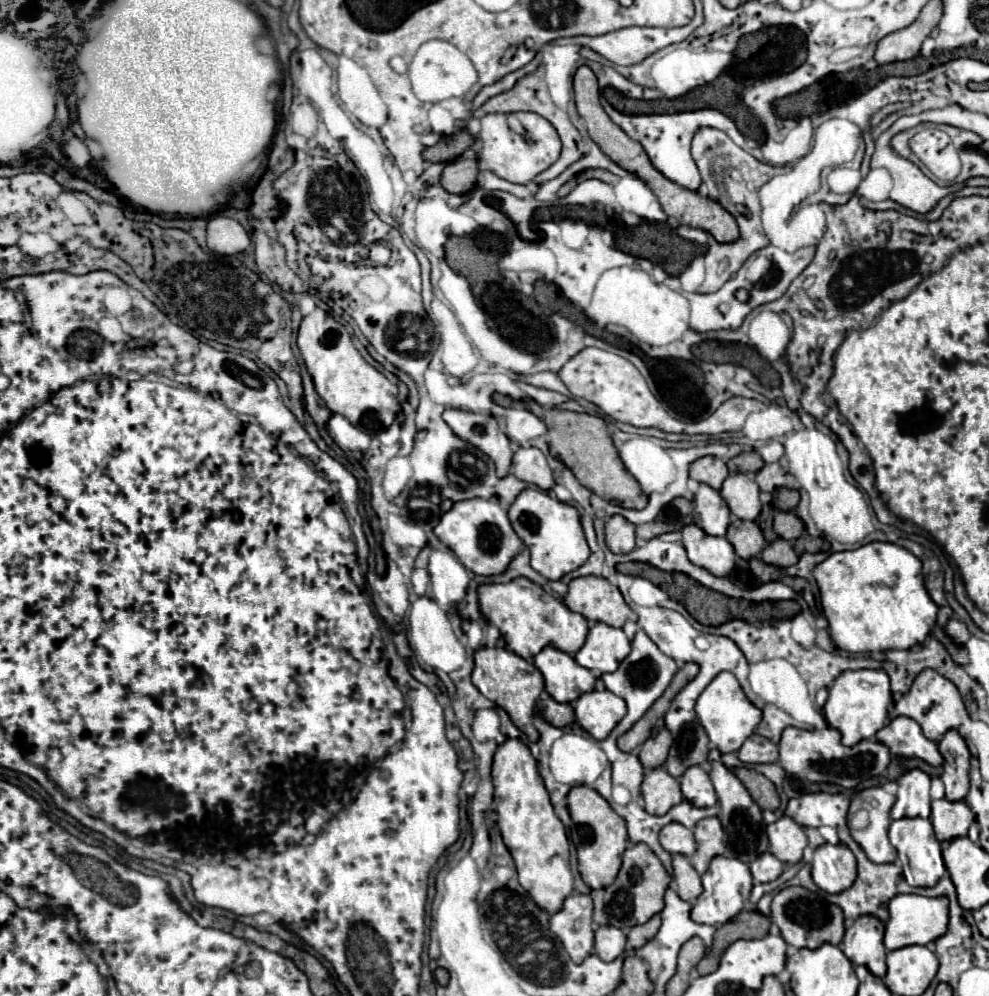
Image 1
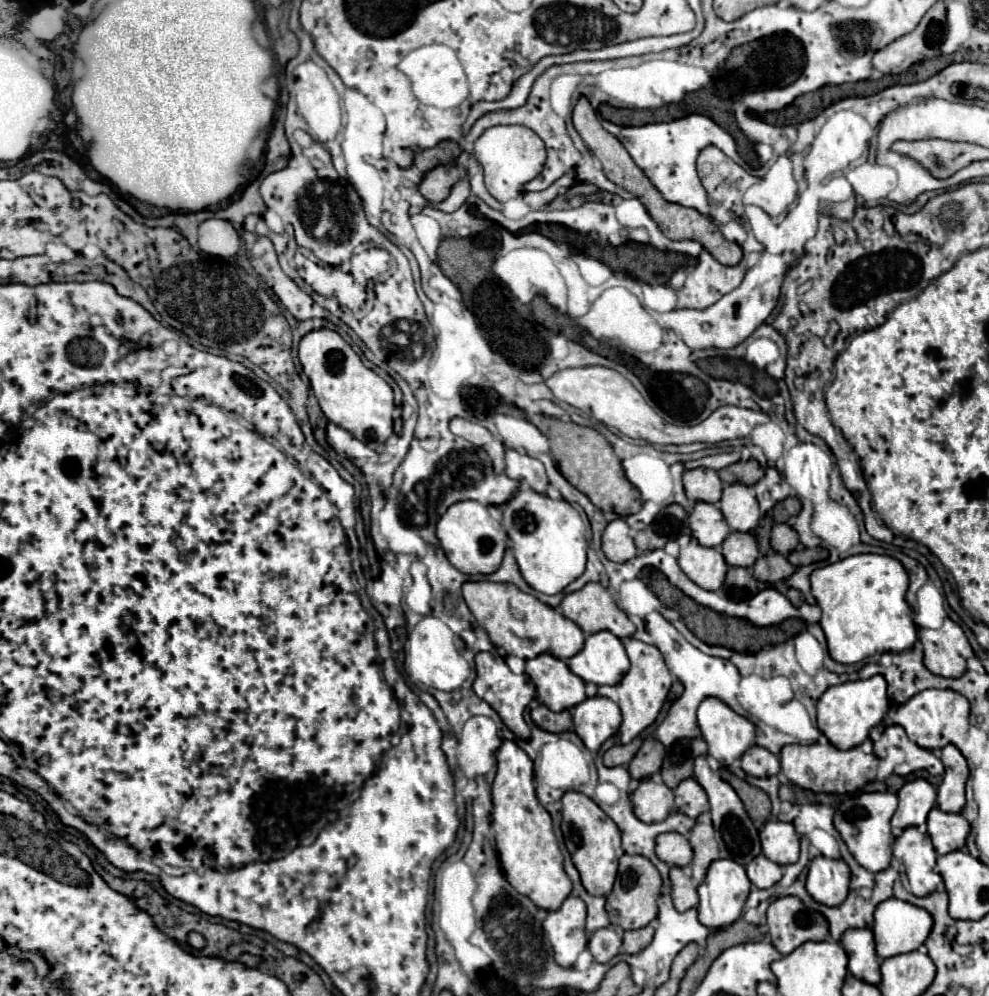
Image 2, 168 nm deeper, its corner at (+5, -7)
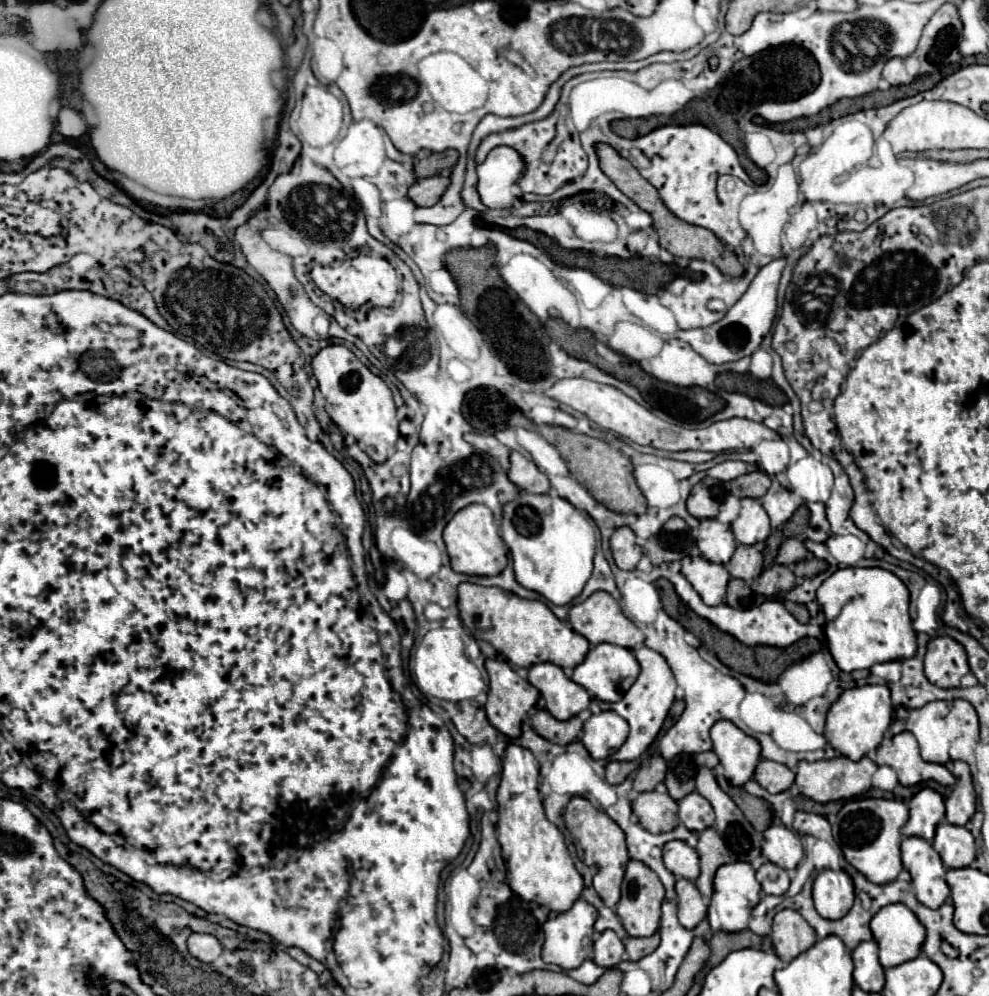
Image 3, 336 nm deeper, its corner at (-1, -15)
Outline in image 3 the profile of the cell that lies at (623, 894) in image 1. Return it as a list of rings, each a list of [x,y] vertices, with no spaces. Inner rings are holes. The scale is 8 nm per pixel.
[[[629,861],[621,885],[621,901],[617,905],[617,915],[623,919],[623,927],[631,937],[651,937],[659,929],[663,899],[665,889],[659,877],[645,863]]]

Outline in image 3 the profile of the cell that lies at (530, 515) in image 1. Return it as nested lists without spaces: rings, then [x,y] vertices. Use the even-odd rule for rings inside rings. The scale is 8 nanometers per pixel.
[[[521,491],[503,507],[499,535],[511,553],[517,581],[543,595],[553,605],[571,603],[593,571],[595,531],[587,519],[563,497]]]

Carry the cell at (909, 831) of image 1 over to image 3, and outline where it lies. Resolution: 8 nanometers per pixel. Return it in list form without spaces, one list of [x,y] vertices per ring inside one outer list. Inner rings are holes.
[[[919,837],[903,839],[901,853],[919,903],[929,909],[941,907],[949,897],[949,885],[945,883],[945,867],[939,853]]]

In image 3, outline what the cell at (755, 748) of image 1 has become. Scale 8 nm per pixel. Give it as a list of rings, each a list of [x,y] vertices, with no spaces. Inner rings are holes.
[[[763,759],[763,761],[757,765],[755,781],[757,781],[763,789],[767,789],[769,793],[781,793],[781,791],[787,791],[787,789],[795,783],[795,773],[793,773],[789,767],[781,765],[781,763]]]

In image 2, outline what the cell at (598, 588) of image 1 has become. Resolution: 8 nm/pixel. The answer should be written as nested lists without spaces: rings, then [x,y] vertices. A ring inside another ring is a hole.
[[[587,583],[581,591],[565,595],[561,601],[561,613],[575,621],[587,635],[597,631],[611,631],[623,639],[635,633],[635,625],[599,583]]]

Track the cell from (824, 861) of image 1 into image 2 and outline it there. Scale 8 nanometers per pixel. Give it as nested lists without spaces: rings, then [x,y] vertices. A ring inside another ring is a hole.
[[[815,857],[807,873],[809,895],[823,905],[841,905],[849,893],[849,867],[843,859]]]

